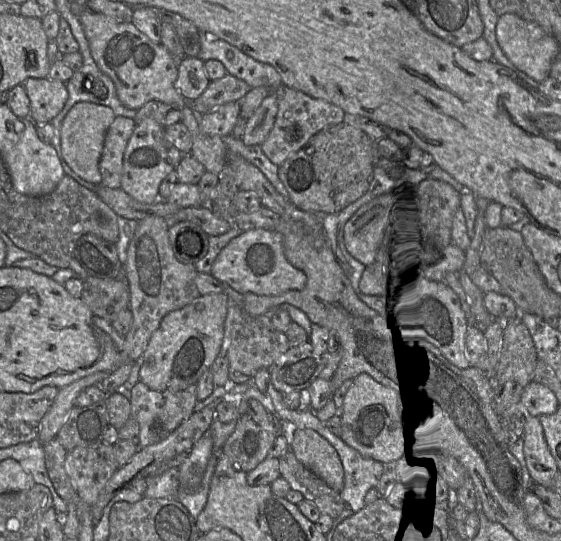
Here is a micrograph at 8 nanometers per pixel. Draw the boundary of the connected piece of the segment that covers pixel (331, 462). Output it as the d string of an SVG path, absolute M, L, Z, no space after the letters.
M291 429L289 448L296 458L330 488L341 492L344 469L336 449L312 429Z

